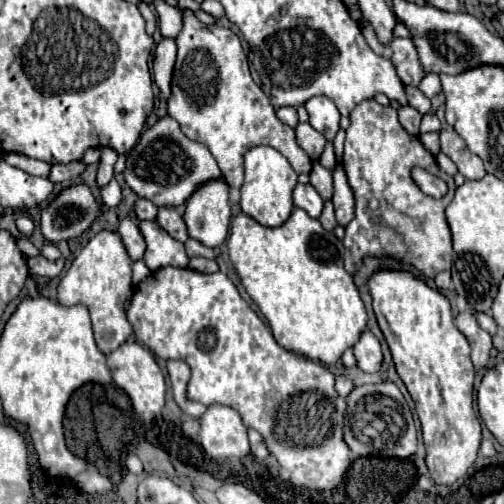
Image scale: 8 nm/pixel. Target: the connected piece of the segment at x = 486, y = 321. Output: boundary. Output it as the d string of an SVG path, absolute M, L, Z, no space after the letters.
M476 313L476 319L478 319L480 327L482 327L484 331L488 331L490 335L496 335L496 333L498 333L498 325L496 325L496 321L492 319L492 315L488 315L488 313Z

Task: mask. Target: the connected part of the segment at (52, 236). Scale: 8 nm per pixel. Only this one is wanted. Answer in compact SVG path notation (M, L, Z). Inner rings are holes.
M86 183L70 185L42 209L42 235L52 243L80 237L102 215L102 211L104 205L94 197Z

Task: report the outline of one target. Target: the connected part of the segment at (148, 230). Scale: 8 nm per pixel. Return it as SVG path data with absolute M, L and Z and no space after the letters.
M140 221L140 231L146 239L146 253L144 261L150 267L150 271L156 271L160 267L188 267L188 255L184 251L184 245L176 239L172 239L156 221Z

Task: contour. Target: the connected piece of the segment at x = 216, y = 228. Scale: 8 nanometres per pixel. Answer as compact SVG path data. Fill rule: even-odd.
M224 177L202 183L186 201L188 235L206 247L220 247L230 225L230 187Z

